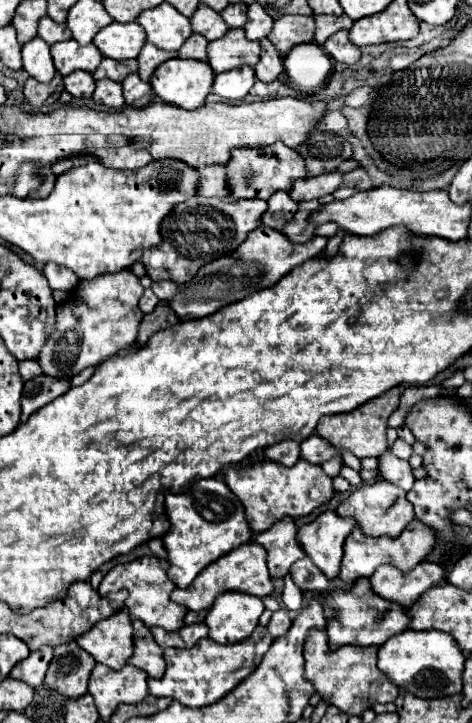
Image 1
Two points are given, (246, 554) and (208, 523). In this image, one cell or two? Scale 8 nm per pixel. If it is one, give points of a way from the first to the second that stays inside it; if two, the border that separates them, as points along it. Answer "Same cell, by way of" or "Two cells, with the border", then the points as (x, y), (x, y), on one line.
Two cells, with the border (177, 587), (188, 588), (204, 568), (212, 565), (216, 560), (234, 550), (234, 548), (238, 548), (238, 546), (252, 540)

